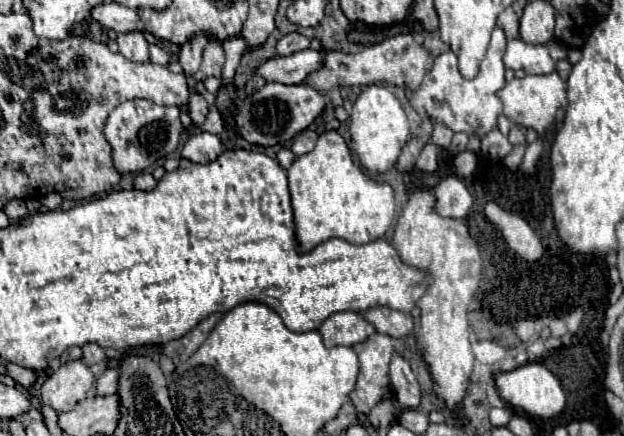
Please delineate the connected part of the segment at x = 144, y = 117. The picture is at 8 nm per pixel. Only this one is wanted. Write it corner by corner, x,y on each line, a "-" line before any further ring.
144,98
128,100
116,106
104,126
106,140
114,150
114,166
120,174
140,172
148,168
152,162
172,154
178,146
180,132
182,132
182,124
180,124
178,106
160,106

